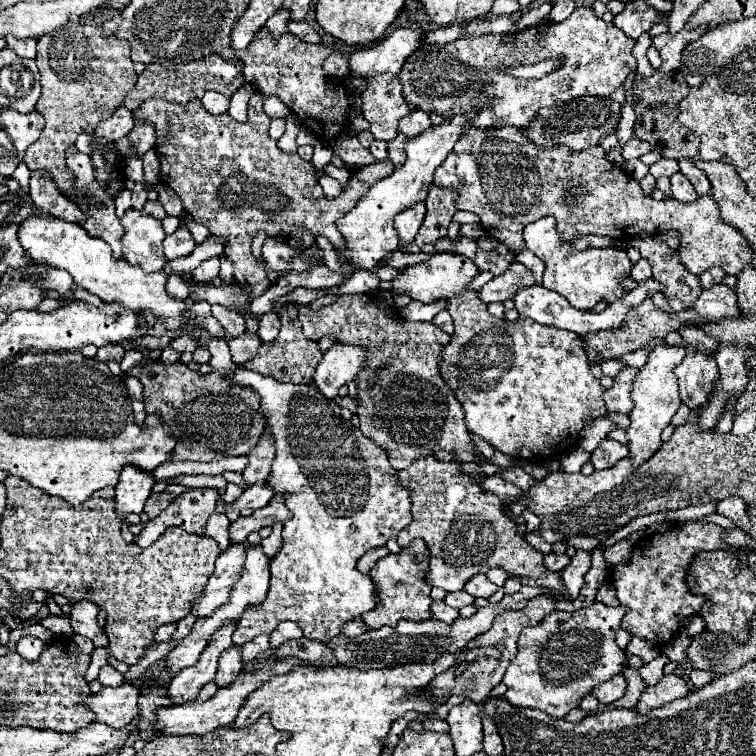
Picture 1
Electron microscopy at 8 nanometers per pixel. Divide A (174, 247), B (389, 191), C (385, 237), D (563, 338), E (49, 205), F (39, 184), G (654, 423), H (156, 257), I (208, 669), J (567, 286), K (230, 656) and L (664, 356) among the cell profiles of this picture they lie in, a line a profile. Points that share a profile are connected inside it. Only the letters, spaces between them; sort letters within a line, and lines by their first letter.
A
B C
D
E F
G L
H
I
J
K

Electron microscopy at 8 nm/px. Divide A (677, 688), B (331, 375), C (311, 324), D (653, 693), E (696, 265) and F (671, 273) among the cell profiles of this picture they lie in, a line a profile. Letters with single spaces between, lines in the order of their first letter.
A D
B
C
E
F

